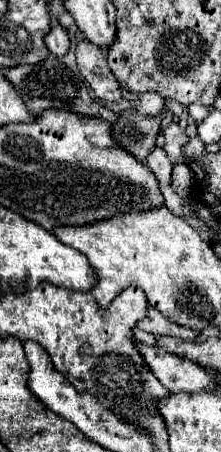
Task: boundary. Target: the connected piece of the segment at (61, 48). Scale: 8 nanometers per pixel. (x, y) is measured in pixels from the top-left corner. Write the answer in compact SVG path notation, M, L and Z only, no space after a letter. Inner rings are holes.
M61 25L51 27L51 31L43 37L43 41L45 41L45 47L47 47L49 55L55 55L55 57L65 55L67 49L69 49L69 37L67 37L67 31L65 31Z

